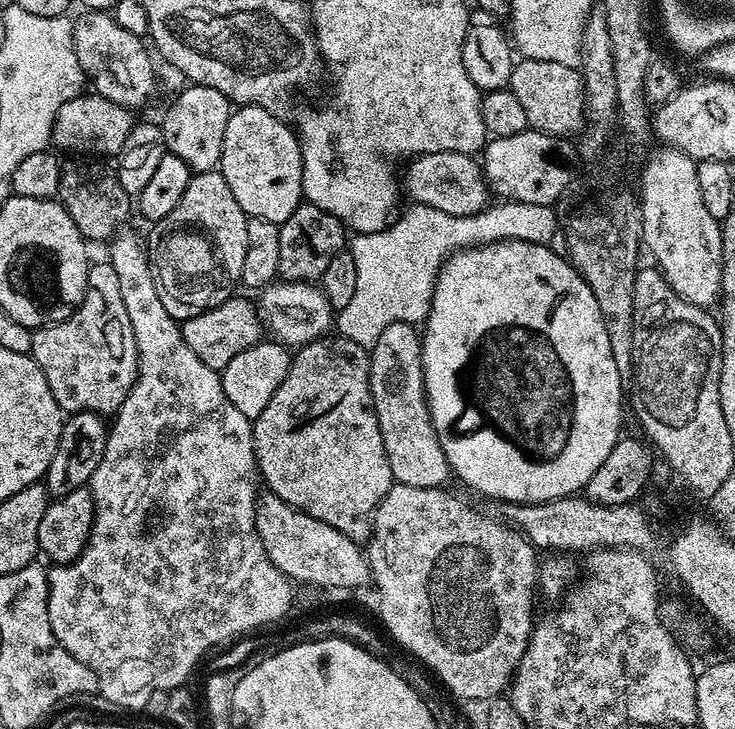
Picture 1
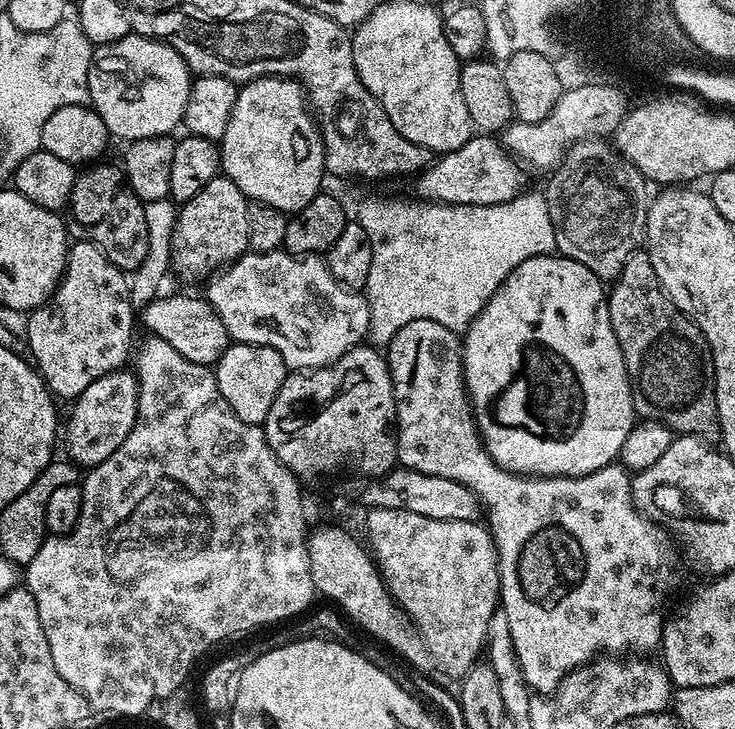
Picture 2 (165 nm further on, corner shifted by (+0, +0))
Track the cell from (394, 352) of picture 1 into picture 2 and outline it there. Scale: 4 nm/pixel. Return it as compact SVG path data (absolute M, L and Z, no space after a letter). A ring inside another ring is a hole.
M418 318L418 322L409 322L408 325L402 326L402 330L398 330L398 334L394 334L394 338L386 345L386 359L388 361L388 373L392 379L394 386L394 402L396 403L396 419L394 421L394 431L396 433L396 459L403 467L410 470L418 470L422 474L430 474L438 478L452 478L454 482L460 482L462 486L466 486L474 492L480 499L483 511L486 513L486 527L492 533L492 541L496 547L498 554L498 574L500 575L500 603L499 607L506 612L507 621L510 622L510 633L514 642L514 651L517 655L518 665L522 670L522 678L528 684L528 687L536 694L551 694L556 691L557 686L561 684L570 673L576 668L580 668L584 664L590 664L601 654L652 654L648 652L656 652L660 646L660 639L664 633L664 621L666 619L666 611L664 607L668 604L668 595L672 592L672 587L676 584L676 548L675 543L668 544L670 541L669 533L665 532L660 525L649 520L647 516L642 515L636 509L636 503L632 501L632 476L627 468L619 462L613 462L602 466L602 470L594 470L594 474L589 476L521 476L518 472L507 472L502 466L498 466L494 462L494 458L490 458L488 451L484 449L484 442L480 439L480 432L476 428L476 417L472 414L472 405L468 403L468 390L464 387L464 354L462 351L462 340L457 333L450 331L446 326L438 326L438 322L430 322L426 318Z

